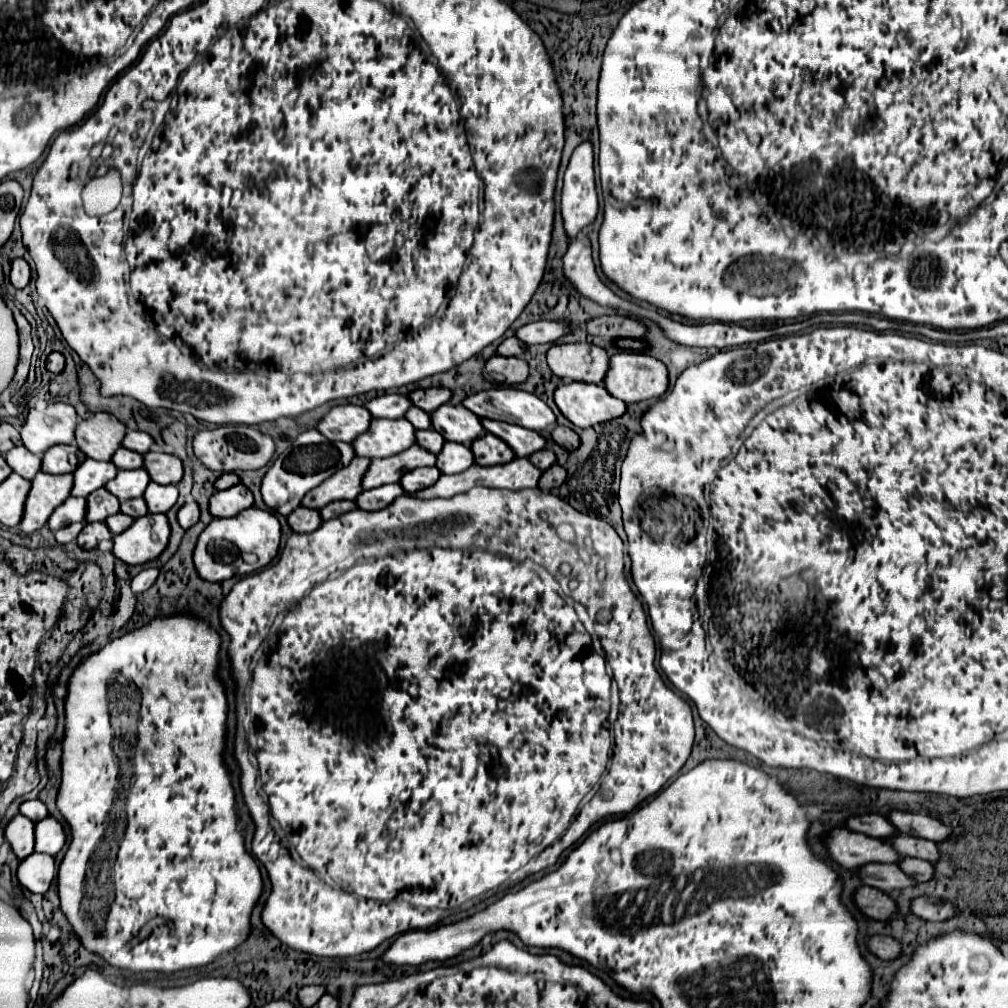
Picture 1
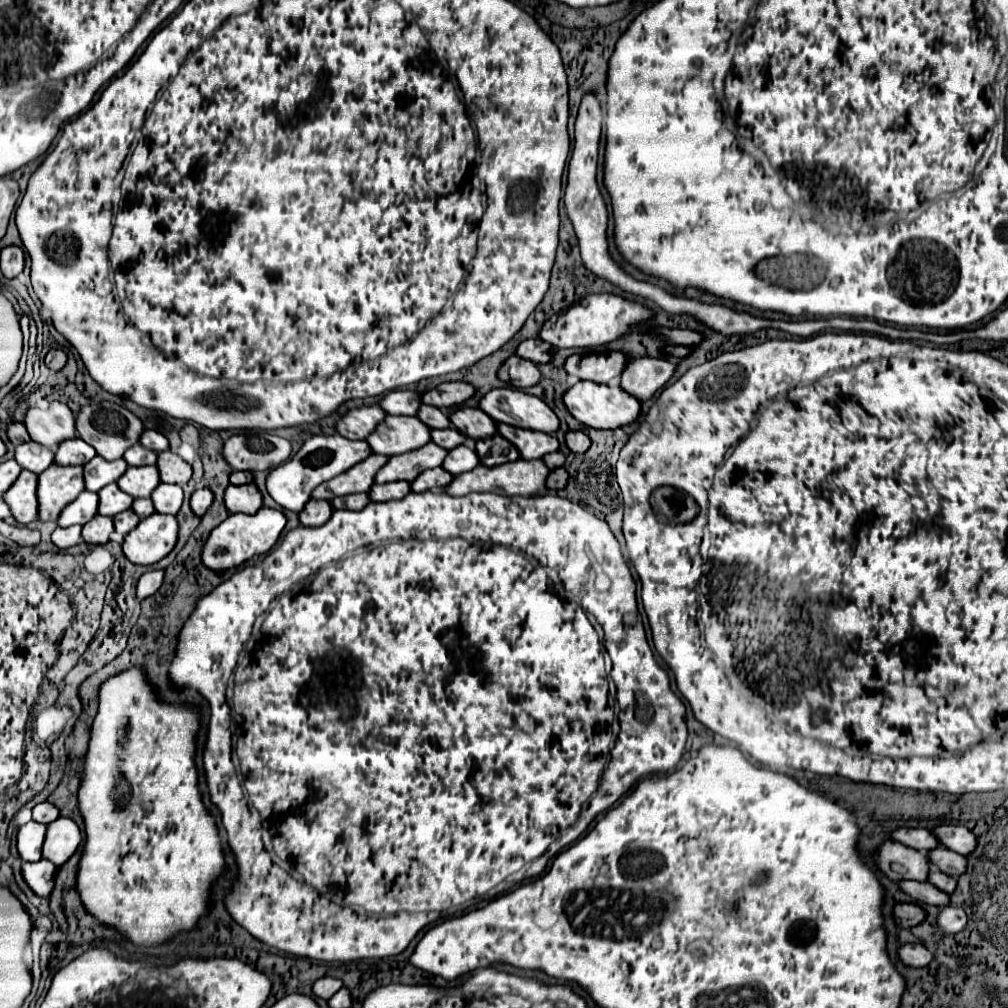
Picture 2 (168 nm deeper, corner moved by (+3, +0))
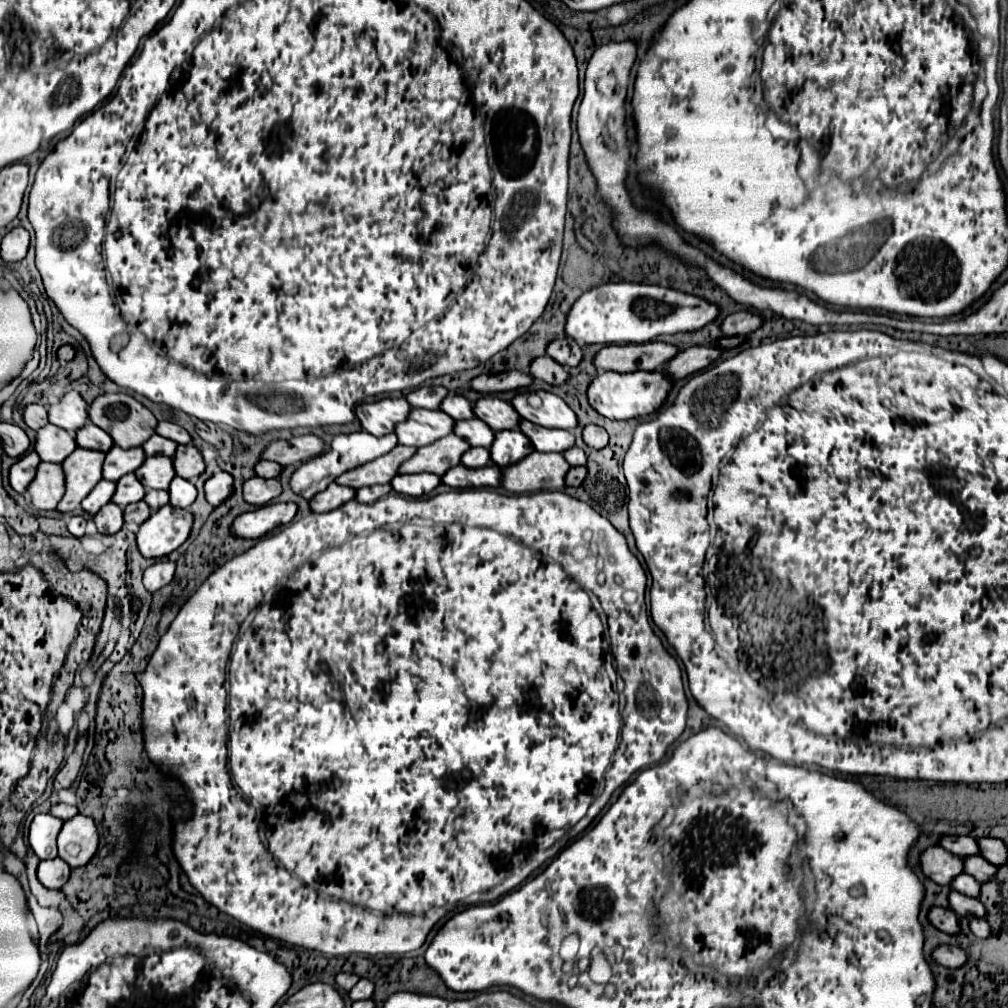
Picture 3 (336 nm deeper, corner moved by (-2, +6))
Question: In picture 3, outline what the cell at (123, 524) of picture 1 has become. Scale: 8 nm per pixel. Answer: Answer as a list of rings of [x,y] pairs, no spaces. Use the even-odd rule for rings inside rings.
[[[138,501],[138,503],[130,503],[126,509],[124,509],[124,521],[126,523],[144,523],[146,519],[150,517],[150,507],[144,503],[144,501]]]

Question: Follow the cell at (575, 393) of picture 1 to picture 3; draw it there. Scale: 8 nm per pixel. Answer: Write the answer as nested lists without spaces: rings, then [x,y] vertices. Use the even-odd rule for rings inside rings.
[[[602,371],[590,385],[588,385],[588,401],[594,411],[598,411],[606,419],[624,421],[624,419],[636,419],[642,415],[654,413],[666,399],[670,391],[672,379],[664,373],[614,373],[614,371]]]

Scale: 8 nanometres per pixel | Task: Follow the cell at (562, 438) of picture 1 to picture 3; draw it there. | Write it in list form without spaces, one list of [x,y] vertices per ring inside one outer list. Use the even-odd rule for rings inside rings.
[[[586,425],[582,431],[582,439],[592,449],[602,449],[608,443],[608,433],[598,425]]]

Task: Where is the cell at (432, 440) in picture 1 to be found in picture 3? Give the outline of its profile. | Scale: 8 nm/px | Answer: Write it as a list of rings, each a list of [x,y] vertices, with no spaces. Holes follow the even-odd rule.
[[[466,419],[466,421],[456,421],[454,423],[454,435],[462,437],[468,445],[480,445],[480,447],[490,447],[494,441],[494,431],[486,427],[480,419]]]

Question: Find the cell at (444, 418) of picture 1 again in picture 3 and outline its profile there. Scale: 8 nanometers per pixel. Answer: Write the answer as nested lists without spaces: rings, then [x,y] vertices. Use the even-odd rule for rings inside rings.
[[[480,397],[472,409],[474,409],[474,415],[482,419],[492,431],[518,429],[520,415],[516,415],[516,411],[508,401],[502,401],[496,397]]]

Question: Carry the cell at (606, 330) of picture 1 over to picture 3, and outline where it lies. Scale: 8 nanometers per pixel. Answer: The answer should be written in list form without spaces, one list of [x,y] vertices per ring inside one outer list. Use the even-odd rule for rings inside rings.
[[[740,311],[740,313],[734,313],[734,315],[728,315],[722,325],[720,325],[720,331],[730,337],[730,335],[748,335],[752,333],[754,329],[758,329],[762,325],[762,319],[754,313],[748,313],[748,311]]]

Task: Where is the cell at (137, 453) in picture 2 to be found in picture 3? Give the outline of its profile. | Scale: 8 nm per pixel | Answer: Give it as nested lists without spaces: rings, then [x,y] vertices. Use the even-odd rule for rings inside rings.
[[[152,435],[146,443],[142,443],[142,449],[146,455],[166,455],[172,457],[176,451],[176,443],[170,439],[164,439],[160,435]]]

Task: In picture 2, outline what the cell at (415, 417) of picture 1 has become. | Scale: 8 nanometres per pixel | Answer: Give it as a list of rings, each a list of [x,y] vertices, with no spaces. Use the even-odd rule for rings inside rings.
[[[421,405],[417,417],[427,423],[431,429],[445,429],[449,427],[449,415],[447,411],[441,411],[437,407],[431,407],[431,405]]]

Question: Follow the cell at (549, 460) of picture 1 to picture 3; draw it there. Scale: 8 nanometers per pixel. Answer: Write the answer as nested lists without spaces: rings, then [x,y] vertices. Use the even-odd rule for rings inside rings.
[[[570,447],[568,451],[562,453],[562,457],[564,457],[570,465],[584,465],[584,463],[586,463],[586,455],[584,455],[584,451],[578,449],[578,447]]]

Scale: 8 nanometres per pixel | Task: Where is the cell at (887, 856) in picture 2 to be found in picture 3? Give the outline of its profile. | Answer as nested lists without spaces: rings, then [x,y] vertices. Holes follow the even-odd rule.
[[[930,845],[920,853],[920,869],[934,883],[950,885],[950,879],[962,873],[962,857],[956,857],[938,845]]]

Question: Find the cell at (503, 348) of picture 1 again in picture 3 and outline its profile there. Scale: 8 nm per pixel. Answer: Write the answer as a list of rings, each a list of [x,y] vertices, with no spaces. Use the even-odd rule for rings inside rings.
[[[570,337],[564,339],[554,339],[546,345],[546,355],[550,355],[554,361],[558,361],[562,367],[574,367],[580,363],[582,359],[582,351],[578,347],[578,343]]]

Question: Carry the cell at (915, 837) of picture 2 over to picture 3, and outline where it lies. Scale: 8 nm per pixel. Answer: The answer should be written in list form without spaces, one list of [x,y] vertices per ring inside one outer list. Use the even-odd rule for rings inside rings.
[[[942,835],[938,839],[938,845],[944,847],[946,851],[958,855],[958,857],[966,857],[966,855],[976,855],[978,853],[978,845],[972,837],[956,837],[956,835]]]

